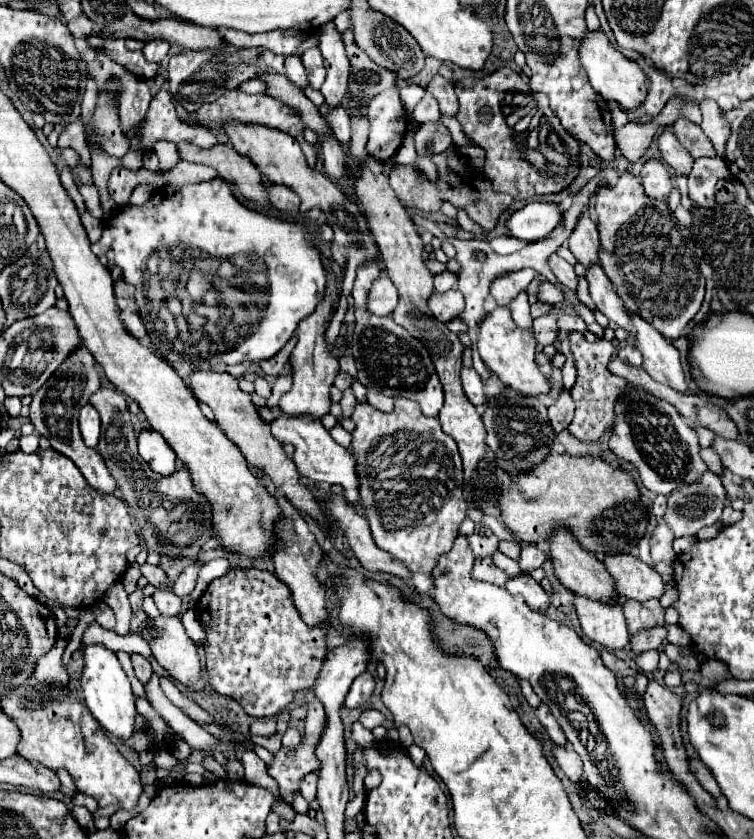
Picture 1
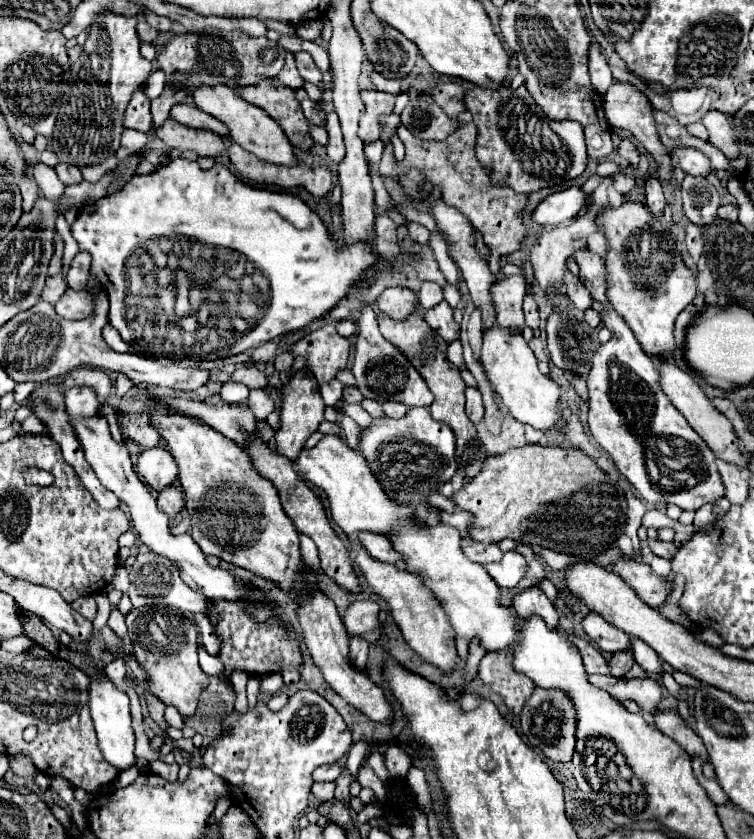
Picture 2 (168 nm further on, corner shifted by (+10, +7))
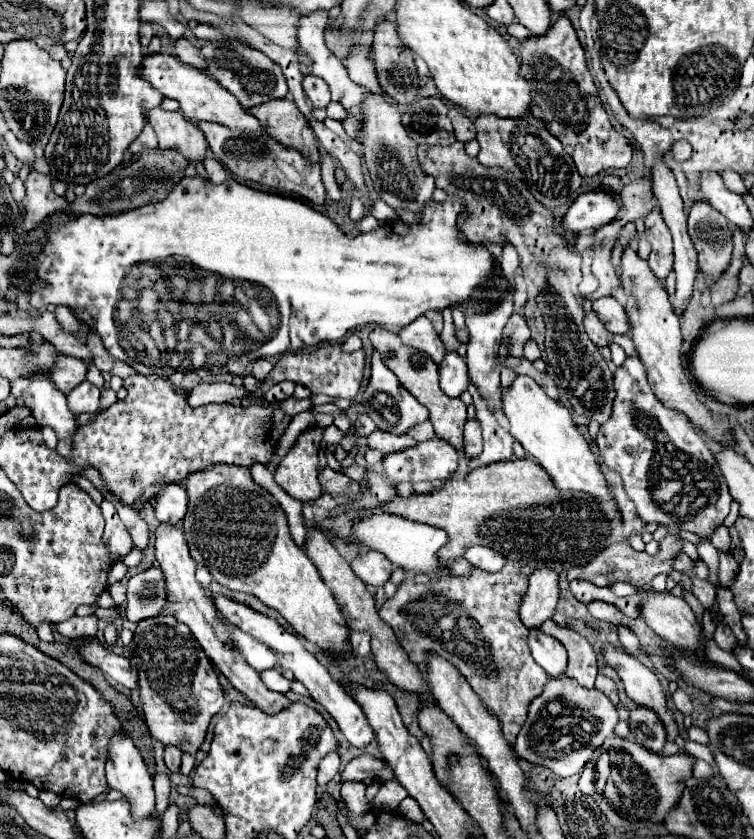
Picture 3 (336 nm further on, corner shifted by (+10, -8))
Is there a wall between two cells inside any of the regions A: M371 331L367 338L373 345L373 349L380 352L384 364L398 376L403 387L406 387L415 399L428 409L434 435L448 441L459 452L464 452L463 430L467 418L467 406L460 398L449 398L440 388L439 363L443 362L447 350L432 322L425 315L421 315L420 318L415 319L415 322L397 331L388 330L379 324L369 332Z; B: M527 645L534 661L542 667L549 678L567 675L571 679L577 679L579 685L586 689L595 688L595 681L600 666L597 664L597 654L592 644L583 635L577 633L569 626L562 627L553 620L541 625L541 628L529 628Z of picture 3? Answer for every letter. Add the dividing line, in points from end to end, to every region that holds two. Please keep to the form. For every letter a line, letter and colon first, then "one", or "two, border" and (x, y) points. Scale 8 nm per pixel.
A: two, border (396, 331), (397, 336), (402, 342), (426, 353), (438, 364)
B: two, border (540, 629), (555, 636), (561, 642), (566, 652), (564, 673)

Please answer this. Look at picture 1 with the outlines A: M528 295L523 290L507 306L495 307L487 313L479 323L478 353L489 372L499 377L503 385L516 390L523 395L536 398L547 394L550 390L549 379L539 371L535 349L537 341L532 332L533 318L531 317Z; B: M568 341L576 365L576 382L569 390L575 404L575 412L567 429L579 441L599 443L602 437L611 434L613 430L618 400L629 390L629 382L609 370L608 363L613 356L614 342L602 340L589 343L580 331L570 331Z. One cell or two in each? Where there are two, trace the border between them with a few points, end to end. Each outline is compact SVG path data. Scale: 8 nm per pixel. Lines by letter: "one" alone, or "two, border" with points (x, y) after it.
A: two, border (507, 305), (513, 322), (519, 328), (530, 330)
B: one

